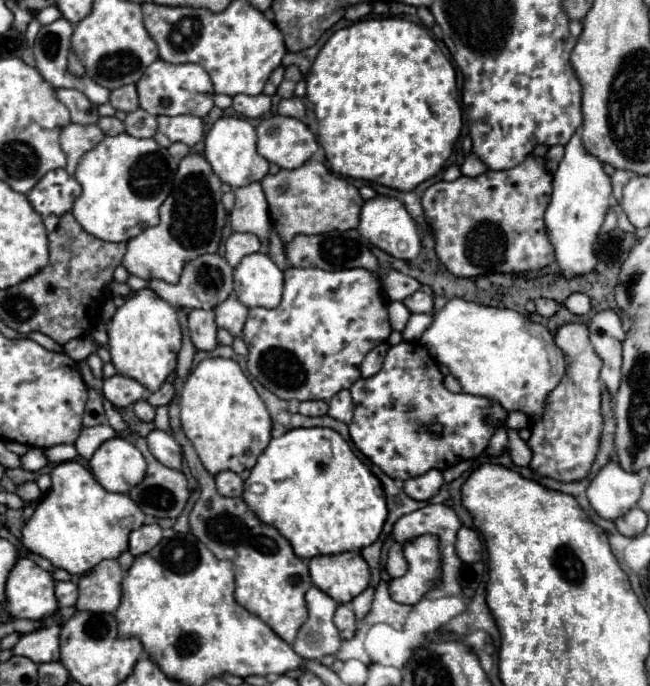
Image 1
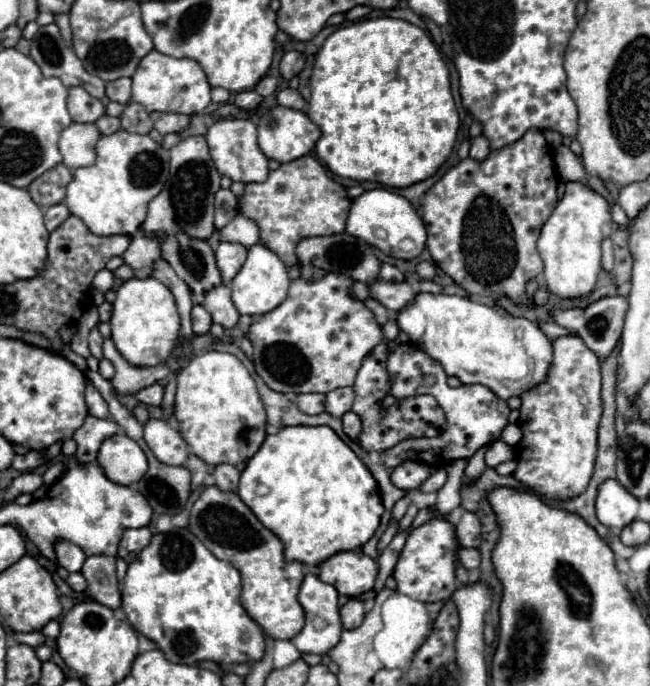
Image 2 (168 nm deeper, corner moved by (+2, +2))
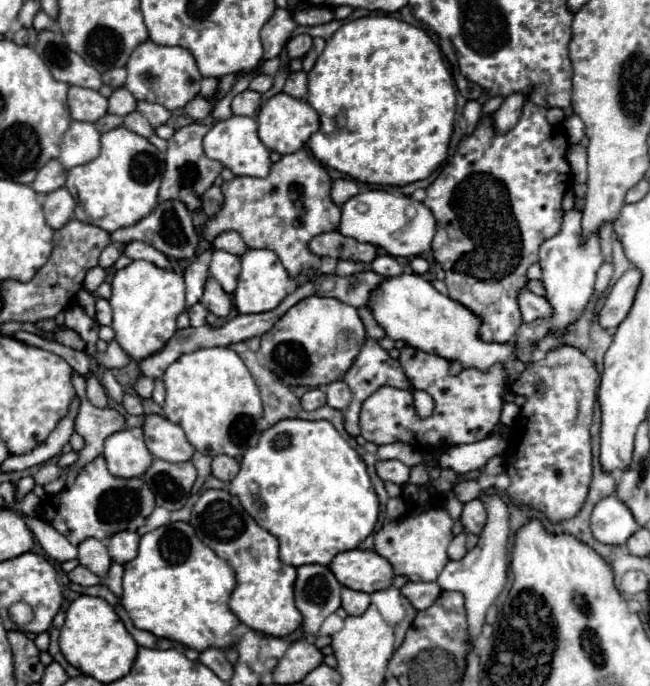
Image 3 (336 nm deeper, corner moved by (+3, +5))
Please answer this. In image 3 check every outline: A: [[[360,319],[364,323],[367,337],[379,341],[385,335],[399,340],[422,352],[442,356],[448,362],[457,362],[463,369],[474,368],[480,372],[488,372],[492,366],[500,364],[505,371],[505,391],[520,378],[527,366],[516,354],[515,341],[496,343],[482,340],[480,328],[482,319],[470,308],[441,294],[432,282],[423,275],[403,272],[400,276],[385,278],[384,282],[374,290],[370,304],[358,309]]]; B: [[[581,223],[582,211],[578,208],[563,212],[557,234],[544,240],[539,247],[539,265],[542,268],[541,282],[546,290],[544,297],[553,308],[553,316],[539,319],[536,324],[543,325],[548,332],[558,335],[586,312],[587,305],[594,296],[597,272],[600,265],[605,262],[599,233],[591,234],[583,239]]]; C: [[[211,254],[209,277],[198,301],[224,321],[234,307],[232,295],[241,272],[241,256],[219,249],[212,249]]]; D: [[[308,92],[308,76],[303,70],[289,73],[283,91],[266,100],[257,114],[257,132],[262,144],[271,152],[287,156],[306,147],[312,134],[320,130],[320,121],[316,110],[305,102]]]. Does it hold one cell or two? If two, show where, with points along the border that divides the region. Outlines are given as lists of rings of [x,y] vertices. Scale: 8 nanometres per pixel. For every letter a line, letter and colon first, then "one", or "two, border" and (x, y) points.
A: two, border (367, 307), (371, 310), (375, 321), (385, 334)
B: one
C: two, border (209, 277), (212, 277), (231, 296)
D: two, border (283, 90), (293, 97), (304, 99)

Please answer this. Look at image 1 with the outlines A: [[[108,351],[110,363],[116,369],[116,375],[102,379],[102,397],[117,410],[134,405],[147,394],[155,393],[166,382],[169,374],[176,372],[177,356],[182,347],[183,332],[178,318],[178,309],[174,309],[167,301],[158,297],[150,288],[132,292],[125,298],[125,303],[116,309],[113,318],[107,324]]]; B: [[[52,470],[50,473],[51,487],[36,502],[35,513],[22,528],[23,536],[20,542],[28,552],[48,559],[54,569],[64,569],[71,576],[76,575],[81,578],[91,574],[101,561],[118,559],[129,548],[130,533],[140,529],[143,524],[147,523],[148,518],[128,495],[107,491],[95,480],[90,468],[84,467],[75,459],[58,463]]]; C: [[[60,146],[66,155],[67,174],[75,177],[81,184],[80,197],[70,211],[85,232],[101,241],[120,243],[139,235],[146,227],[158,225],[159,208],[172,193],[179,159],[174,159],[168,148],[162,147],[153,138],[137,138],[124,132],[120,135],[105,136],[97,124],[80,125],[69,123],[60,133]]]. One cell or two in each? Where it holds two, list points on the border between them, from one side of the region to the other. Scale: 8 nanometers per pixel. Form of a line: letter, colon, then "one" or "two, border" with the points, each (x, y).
A: two, border (116, 373), (119, 372), (134, 378), (148, 393)
B: one
C: two, border (105, 137), (80, 158), (75, 167), (74, 175)

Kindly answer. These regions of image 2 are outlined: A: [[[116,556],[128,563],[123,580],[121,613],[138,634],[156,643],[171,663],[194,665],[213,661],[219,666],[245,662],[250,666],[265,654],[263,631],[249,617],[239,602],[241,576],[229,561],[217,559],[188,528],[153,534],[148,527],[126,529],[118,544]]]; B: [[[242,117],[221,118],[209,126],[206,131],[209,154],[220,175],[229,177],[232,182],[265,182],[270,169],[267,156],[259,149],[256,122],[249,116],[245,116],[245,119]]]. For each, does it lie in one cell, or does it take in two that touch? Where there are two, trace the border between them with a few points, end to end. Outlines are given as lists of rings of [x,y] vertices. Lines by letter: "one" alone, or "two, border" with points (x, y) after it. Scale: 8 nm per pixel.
A: two, border (154, 534), (133, 560), (128, 563)
B: one

